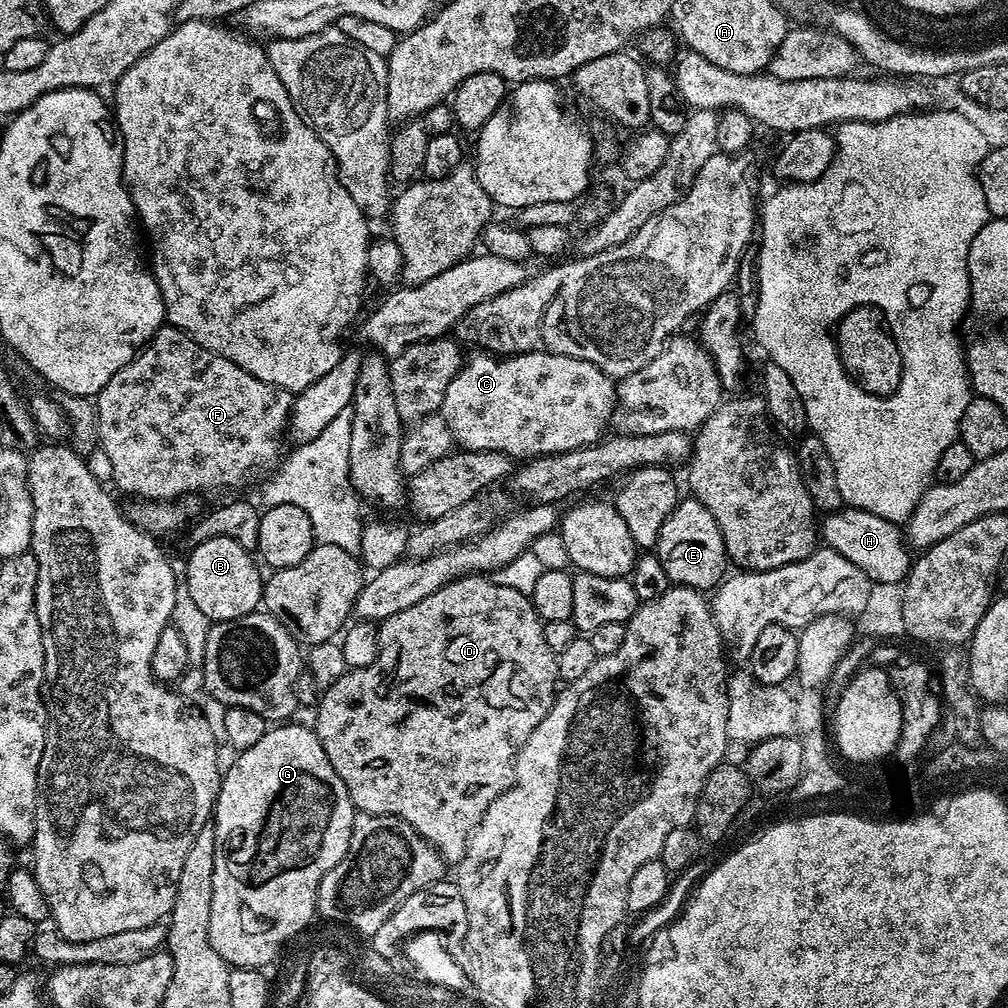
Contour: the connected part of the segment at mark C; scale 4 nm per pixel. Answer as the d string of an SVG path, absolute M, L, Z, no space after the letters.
M517 352L508 354L505 360L495 360L492 356L472 356L461 363L458 374L454 374L454 378L450 382L450 386L446 386L446 394L444 401L440 407L444 421L450 426L453 441L461 449L467 450L498 450L502 454L513 458L535 458L537 456L549 456L555 452L569 452L575 448L584 448L587 444L595 444L597 440L605 435L604 427L610 424L614 413L617 411L618 401L616 398L616 384L613 377L608 376L602 370L598 370L596 366L590 362L582 362L578 358L570 358L562 354L554 354L553 352Z

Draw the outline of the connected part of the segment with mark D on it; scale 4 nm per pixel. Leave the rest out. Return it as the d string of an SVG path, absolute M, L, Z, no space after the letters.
M484 574L459 576L457 580L451 580L446 586L434 590L434 594L422 598L422 602L414 602L414 606L386 618L379 625L378 639L380 648L370 666L349 668L342 678L338 678L338 682L323 689L316 708L316 737L322 742L322 750L326 750L326 758L330 758L330 766L334 766L338 778L342 778L352 799L353 809L368 812L371 816L401 816L410 822L410 826L414 826L423 840L436 848L449 865L459 865L460 859L466 854L468 839L478 822L482 822L490 802L502 795L516 779L516 756L520 753L520 747L526 738L530 738L538 722L546 718L556 700L560 680L556 653L546 646L544 621L534 610L531 599L525 593L502 586L495 578Z

